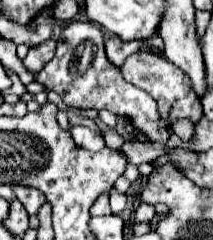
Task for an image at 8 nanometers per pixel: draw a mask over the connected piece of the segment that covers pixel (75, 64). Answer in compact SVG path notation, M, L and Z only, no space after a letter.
M73 21L69 23L59 39L57 39L57 51L55 57L35 75L37 83L43 83L47 89L55 91L65 105L69 107L81 107L81 109L107 109L115 115L127 117L137 129L141 129L149 141L153 143L167 143L171 137L171 131L167 123L161 119L157 111L157 103L135 85L127 83L121 77L119 67L115 67L103 49L101 29L93 23Z

